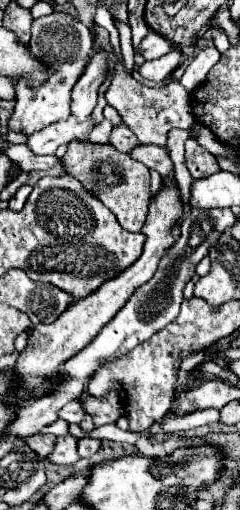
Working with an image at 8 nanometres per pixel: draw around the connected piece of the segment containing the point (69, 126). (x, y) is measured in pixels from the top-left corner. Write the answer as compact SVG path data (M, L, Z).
M69 116L67 120L51 124L49 128L43 128L39 132L33 132L27 144L35 154L55 154L55 150L61 144L69 144L73 140L87 142L87 136L93 132L93 128L95 128L93 116L89 116L89 120L83 122L79 122L75 116Z

